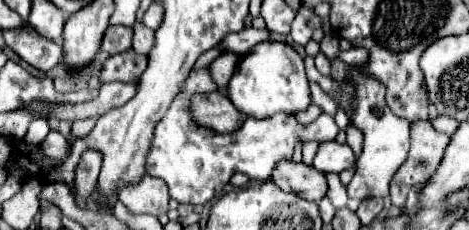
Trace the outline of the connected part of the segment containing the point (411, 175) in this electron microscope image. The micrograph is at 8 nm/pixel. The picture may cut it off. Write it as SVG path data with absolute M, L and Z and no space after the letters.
M429 120L413 122L411 126L411 150L403 166L397 170L391 182L391 202L399 210L405 208L407 192L413 186L421 186L437 170L443 152L449 144L449 136L435 132Z

